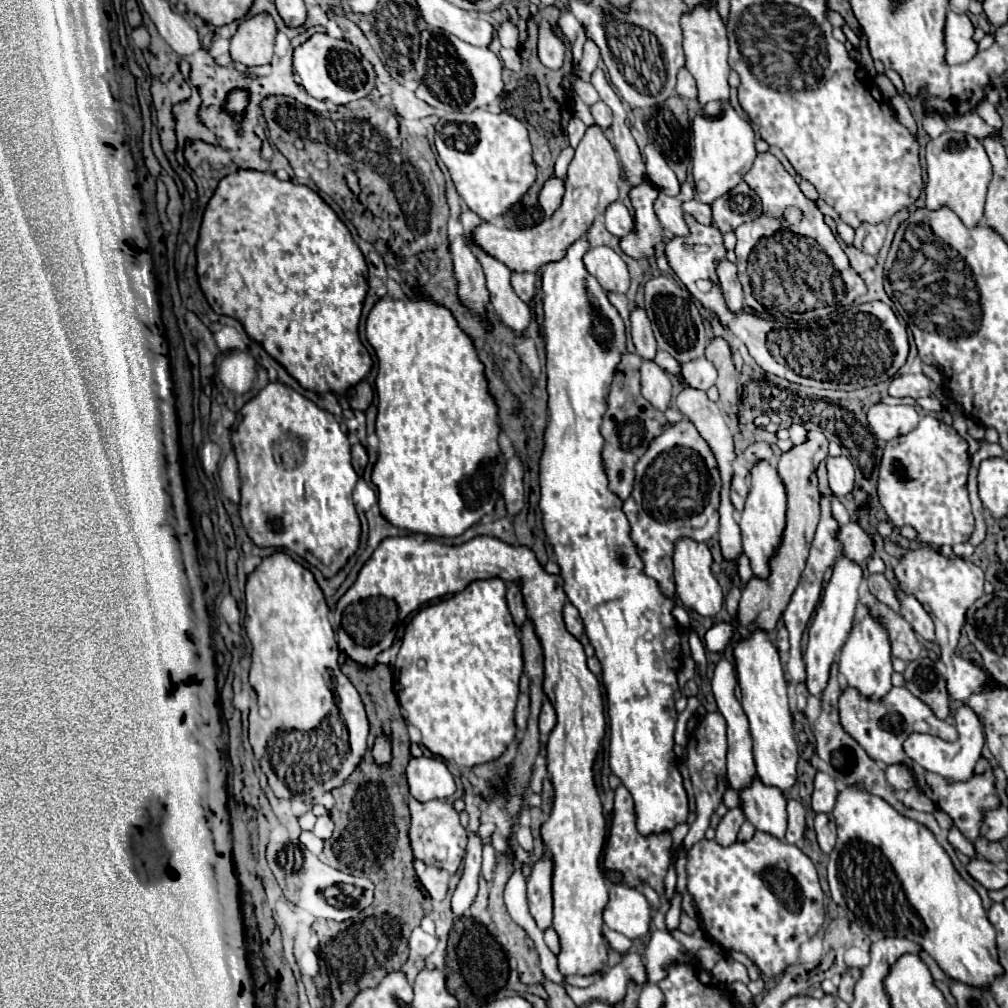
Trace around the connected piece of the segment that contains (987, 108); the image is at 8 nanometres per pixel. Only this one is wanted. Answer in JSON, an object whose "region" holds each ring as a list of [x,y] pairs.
{"region":[[[982,101],[982,103],[976,107],[976,113],[978,113],[988,125],[992,125],[992,127],[996,127],[996,129],[1002,127],[1002,119],[1000,119],[1000,115],[998,115],[998,111],[996,111],[996,107],[994,107],[992,103]]]}

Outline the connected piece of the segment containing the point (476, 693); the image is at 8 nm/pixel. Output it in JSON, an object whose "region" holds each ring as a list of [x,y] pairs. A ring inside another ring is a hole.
{"region":[[[502,579],[474,581],[464,591],[460,591],[460,593],[452,595],[452,597],[446,597],[446,599],[442,599],[438,603],[422,607],[412,617],[412,621],[406,625],[402,645],[400,645],[400,653],[398,653],[398,659],[396,659],[396,671],[398,671],[398,683],[402,687],[400,693],[398,693],[398,701],[406,711],[406,721],[410,725],[414,725],[416,729],[420,729],[422,743],[432,755],[454,761],[458,767],[474,767],[474,765],[482,765],[482,763],[488,763],[488,761],[494,761],[494,759],[502,757],[502,753],[506,751],[506,747],[512,743],[512,739],[516,735],[514,709],[516,709],[516,699],[518,699],[518,679],[522,675],[522,647],[520,647],[520,639],[518,639],[518,627],[514,625],[514,621],[512,621],[512,617],[508,613],[504,581]]]}

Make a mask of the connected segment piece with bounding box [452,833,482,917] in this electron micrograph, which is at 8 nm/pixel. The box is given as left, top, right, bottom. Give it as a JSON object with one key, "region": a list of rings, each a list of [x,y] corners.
{"region":[[[476,833],[468,835],[468,851],[464,859],[464,871],[458,881],[458,887],[452,895],[452,913],[462,917],[468,913],[470,905],[478,893],[478,879],[480,879],[480,863],[482,863],[482,843]]]}

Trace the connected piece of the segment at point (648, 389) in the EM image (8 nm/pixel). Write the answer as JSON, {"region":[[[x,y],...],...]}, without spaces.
{"region":[[[642,359],[642,393],[644,397],[656,405],[656,409],[666,409],[668,401],[672,397],[672,381],[670,377],[648,359]]]}

